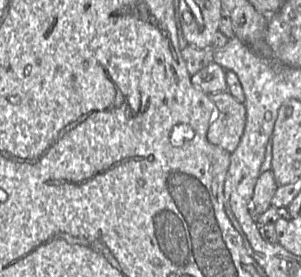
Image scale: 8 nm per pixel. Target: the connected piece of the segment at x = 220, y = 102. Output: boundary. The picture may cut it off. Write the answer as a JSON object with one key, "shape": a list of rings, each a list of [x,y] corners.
{"shape":[[[228,91],[208,95],[216,107],[216,113],[208,128],[207,140],[231,154],[237,148],[244,131],[245,105]]]}

